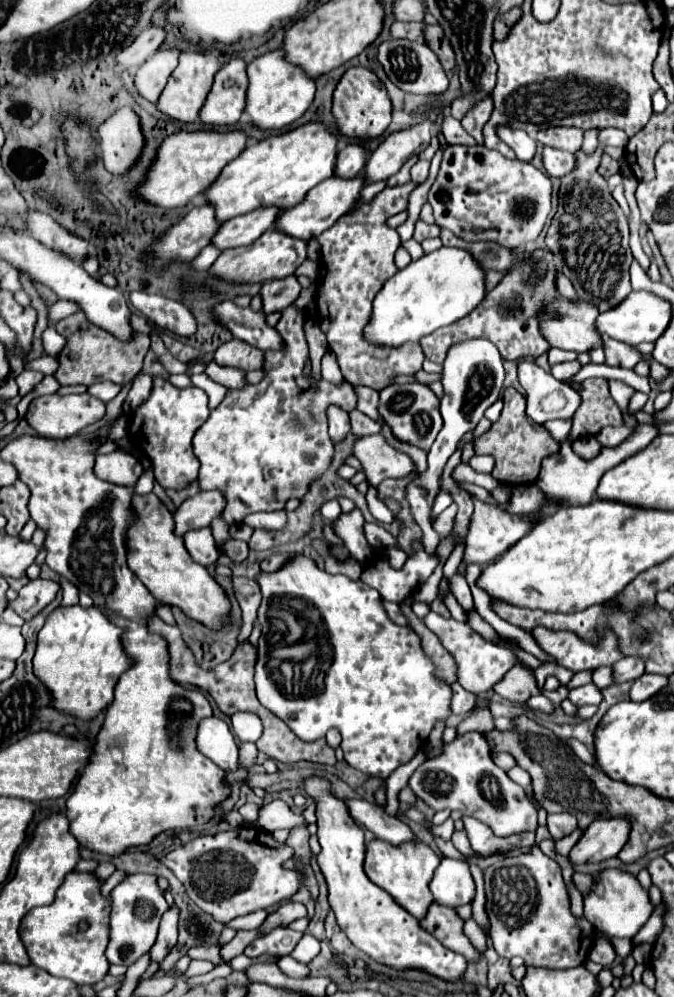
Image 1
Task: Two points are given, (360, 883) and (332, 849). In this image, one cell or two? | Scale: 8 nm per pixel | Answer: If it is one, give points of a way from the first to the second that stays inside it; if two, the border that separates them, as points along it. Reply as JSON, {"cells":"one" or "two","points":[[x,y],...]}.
{"cells":"one","points":[[348,865]]}

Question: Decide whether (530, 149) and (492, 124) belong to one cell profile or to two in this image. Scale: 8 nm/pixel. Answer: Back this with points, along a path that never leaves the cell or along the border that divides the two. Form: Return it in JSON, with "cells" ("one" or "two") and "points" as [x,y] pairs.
{"cells":"two","points":[[499,126],[497,129],[498,136],[514,150],[516,159]]}

